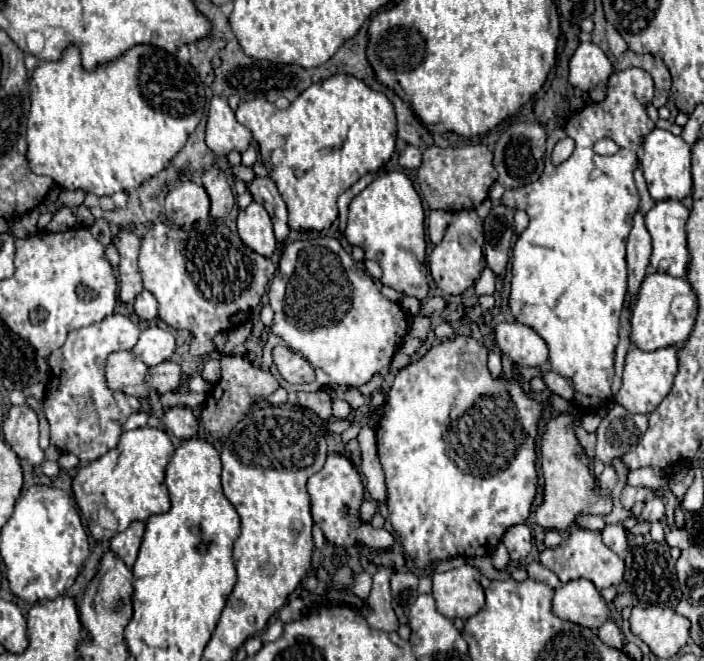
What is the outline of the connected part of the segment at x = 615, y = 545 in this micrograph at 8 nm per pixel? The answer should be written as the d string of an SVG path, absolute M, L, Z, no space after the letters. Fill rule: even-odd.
M616 524L616 526L606 526L606 528L602 530L602 538L604 538L604 544L606 544L610 550L614 550L616 554L624 552L626 546L628 546L628 542L626 542L626 532L624 532L624 528L622 528L620 524Z

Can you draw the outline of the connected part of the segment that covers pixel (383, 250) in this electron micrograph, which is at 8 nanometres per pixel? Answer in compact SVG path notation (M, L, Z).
M386 172L378 176L372 184L368 184L352 202L348 212L348 226L346 226L346 240L352 246L360 246L364 250L366 260L376 260L382 266L382 278L380 282L384 286L390 286L406 296L414 296L418 300L424 300L428 294L428 266L426 262L426 233L425 214L422 208L422 200L418 192L414 190L410 178L402 172Z

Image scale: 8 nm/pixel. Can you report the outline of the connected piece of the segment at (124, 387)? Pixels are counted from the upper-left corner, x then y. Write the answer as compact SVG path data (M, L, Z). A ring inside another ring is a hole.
M114 352L106 362L106 382L112 390L146 400L152 396L152 388L146 380L148 366L140 362L132 352Z

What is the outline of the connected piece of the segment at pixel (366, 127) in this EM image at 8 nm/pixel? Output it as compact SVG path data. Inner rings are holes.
M336 74L312 84L286 110L279 110L266 98L248 100L238 106L236 120L246 126L258 142L264 166L270 170L270 178L276 182L288 206L288 220L294 230L328 230L338 218L338 196L364 174L382 168L390 160L396 144L396 114L392 102L382 92L370 90L362 80L348 74Z

